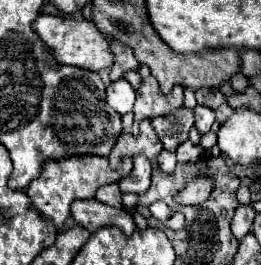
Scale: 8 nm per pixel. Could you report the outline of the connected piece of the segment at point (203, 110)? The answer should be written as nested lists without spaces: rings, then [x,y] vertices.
[[[196,107],[194,109],[194,117],[196,117],[196,123],[194,123],[194,127],[204,135],[204,133],[208,133],[210,131],[210,127],[212,127],[212,123],[216,121],[216,117],[214,117],[214,111],[212,109],[208,109],[208,107]]]

